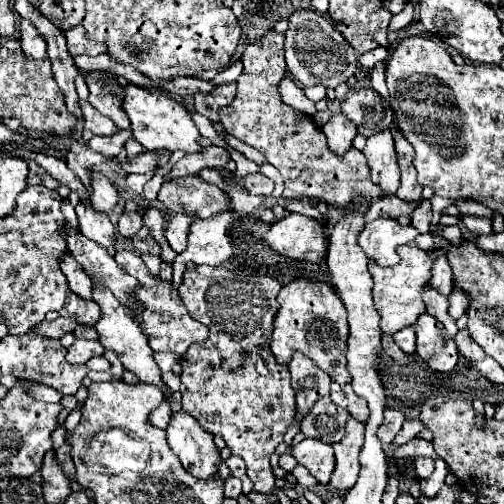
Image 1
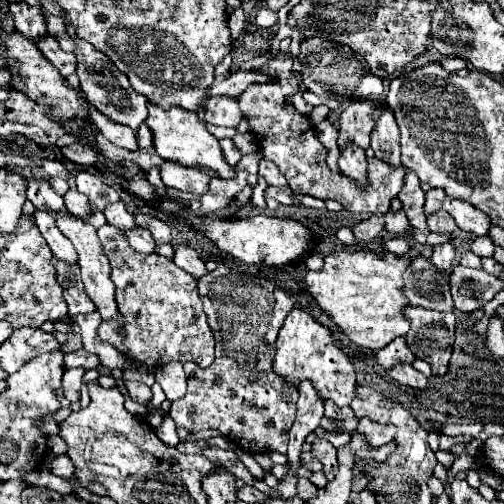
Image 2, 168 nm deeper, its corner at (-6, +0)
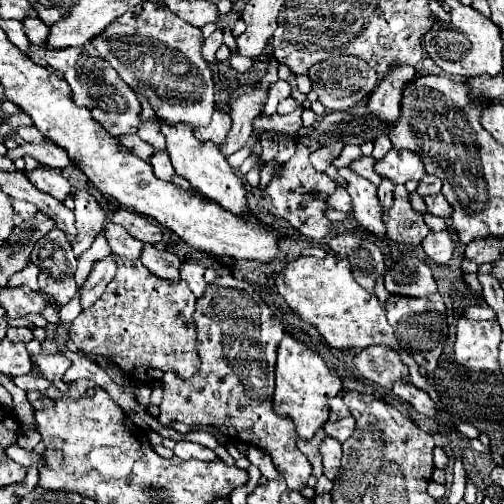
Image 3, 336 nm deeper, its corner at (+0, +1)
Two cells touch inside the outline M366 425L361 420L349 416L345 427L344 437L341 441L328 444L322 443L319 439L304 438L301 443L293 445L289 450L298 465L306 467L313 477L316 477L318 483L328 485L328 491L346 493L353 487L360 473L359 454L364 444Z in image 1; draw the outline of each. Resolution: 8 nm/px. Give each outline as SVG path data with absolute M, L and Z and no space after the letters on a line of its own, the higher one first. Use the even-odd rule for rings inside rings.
M349 416L344 427L344 437L332 443L335 467L328 484L330 493L346 493L357 481L360 473L358 458L364 444L365 430L364 422Z
M304 438L301 443L293 445L289 450L298 465L306 467L318 483L330 483L335 467L332 444L322 443L319 439Z

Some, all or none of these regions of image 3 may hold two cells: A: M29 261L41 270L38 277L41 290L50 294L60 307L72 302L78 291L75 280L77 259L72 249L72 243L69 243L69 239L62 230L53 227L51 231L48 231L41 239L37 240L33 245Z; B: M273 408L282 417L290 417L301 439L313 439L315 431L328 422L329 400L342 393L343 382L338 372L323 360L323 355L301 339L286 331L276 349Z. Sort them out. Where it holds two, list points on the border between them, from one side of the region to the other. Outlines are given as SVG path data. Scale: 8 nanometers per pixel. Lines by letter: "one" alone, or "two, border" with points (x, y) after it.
A: one
B: one

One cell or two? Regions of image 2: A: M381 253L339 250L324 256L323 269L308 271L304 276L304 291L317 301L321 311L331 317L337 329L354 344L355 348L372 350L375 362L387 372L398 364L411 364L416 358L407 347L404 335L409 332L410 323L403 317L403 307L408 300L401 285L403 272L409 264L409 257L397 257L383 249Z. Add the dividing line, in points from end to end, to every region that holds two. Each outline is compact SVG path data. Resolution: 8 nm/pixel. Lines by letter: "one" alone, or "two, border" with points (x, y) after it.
A: two, border (403, 337), (395, 337), (384, 347), (372, 352)

